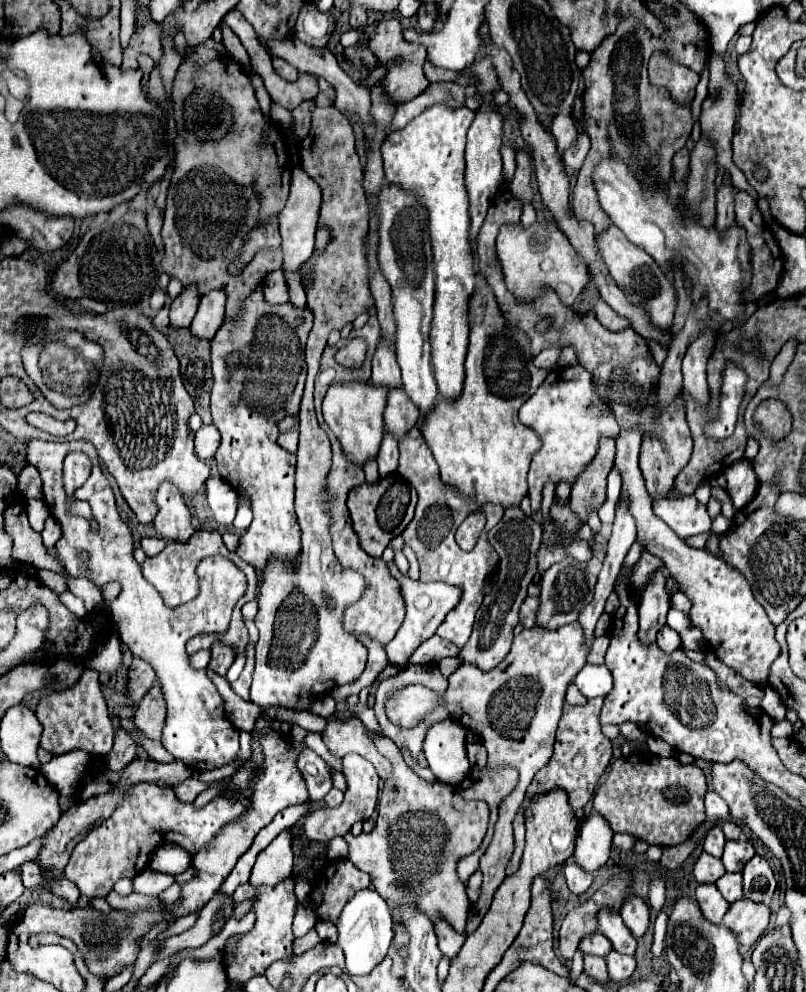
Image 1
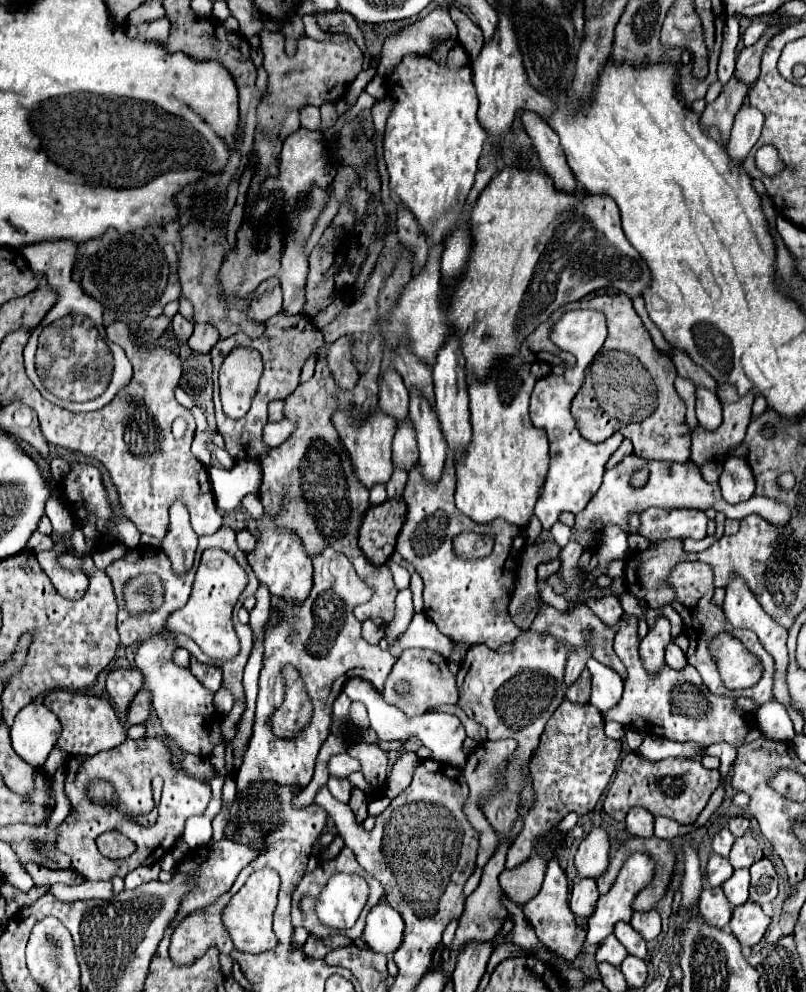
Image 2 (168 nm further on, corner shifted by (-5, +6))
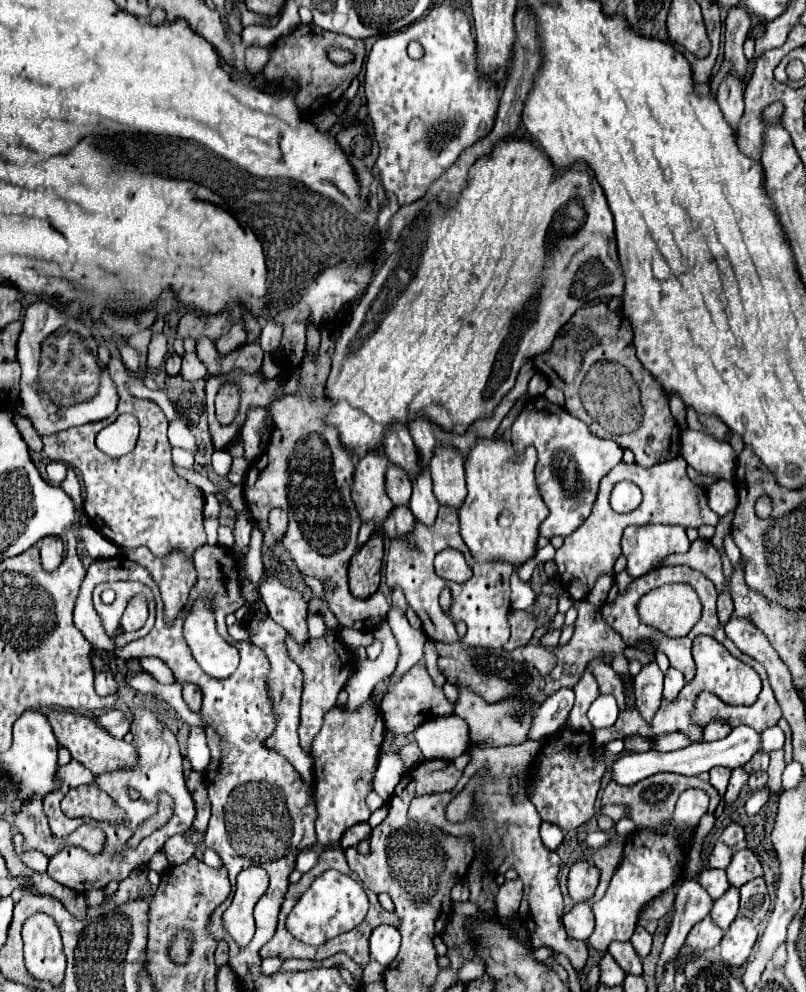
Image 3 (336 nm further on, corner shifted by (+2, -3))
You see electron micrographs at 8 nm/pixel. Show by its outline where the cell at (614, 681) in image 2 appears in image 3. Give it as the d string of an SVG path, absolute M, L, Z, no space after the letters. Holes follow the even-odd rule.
M600 694L592 702L592 706L588 710L588 718L590 718L592 728L610 728L616 722L616 718L618 718L616 700L610 694L606 694L606 696Z

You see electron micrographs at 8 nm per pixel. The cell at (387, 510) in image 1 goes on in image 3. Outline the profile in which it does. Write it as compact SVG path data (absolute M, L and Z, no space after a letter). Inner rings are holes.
M380 532L352 556L350 560L350 592L358 600L370 598L380 584L380 564L382 564L382 536Z

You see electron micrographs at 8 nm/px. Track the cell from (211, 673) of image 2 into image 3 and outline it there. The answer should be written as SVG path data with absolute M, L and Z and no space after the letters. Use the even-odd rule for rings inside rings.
M184 684L182 686L182 696L184 696L184 702L188 704L188 708L192 712L200 712L200 706L202 706L202 692L200 692L200 688L196 688L194 684Z

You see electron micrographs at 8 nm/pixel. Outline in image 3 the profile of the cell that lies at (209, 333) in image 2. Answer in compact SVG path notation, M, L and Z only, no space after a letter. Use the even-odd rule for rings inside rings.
M184 354L180 376L184 376L184 380L200 380L200 378L206 376L206 368L196 358L196 354Z

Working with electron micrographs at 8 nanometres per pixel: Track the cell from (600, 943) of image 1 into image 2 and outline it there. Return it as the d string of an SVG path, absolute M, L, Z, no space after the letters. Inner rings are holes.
M609 935L609 937L599 945L599 949L597 949L597 961L607 961L607 963L611 963L611 965L615 965L615 967L621 965L623 955L627 955L627 951L625 951L625 947L617 941L615 935Z

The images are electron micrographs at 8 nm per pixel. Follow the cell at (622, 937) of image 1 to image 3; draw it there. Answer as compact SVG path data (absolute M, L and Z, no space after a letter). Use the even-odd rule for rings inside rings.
M612 942L608 952L612 954L612 958L620 964L620 968L626 974L634 974L634 976L642 974L642 960L638 958L638 954L634 952L634 946L630 942Z

